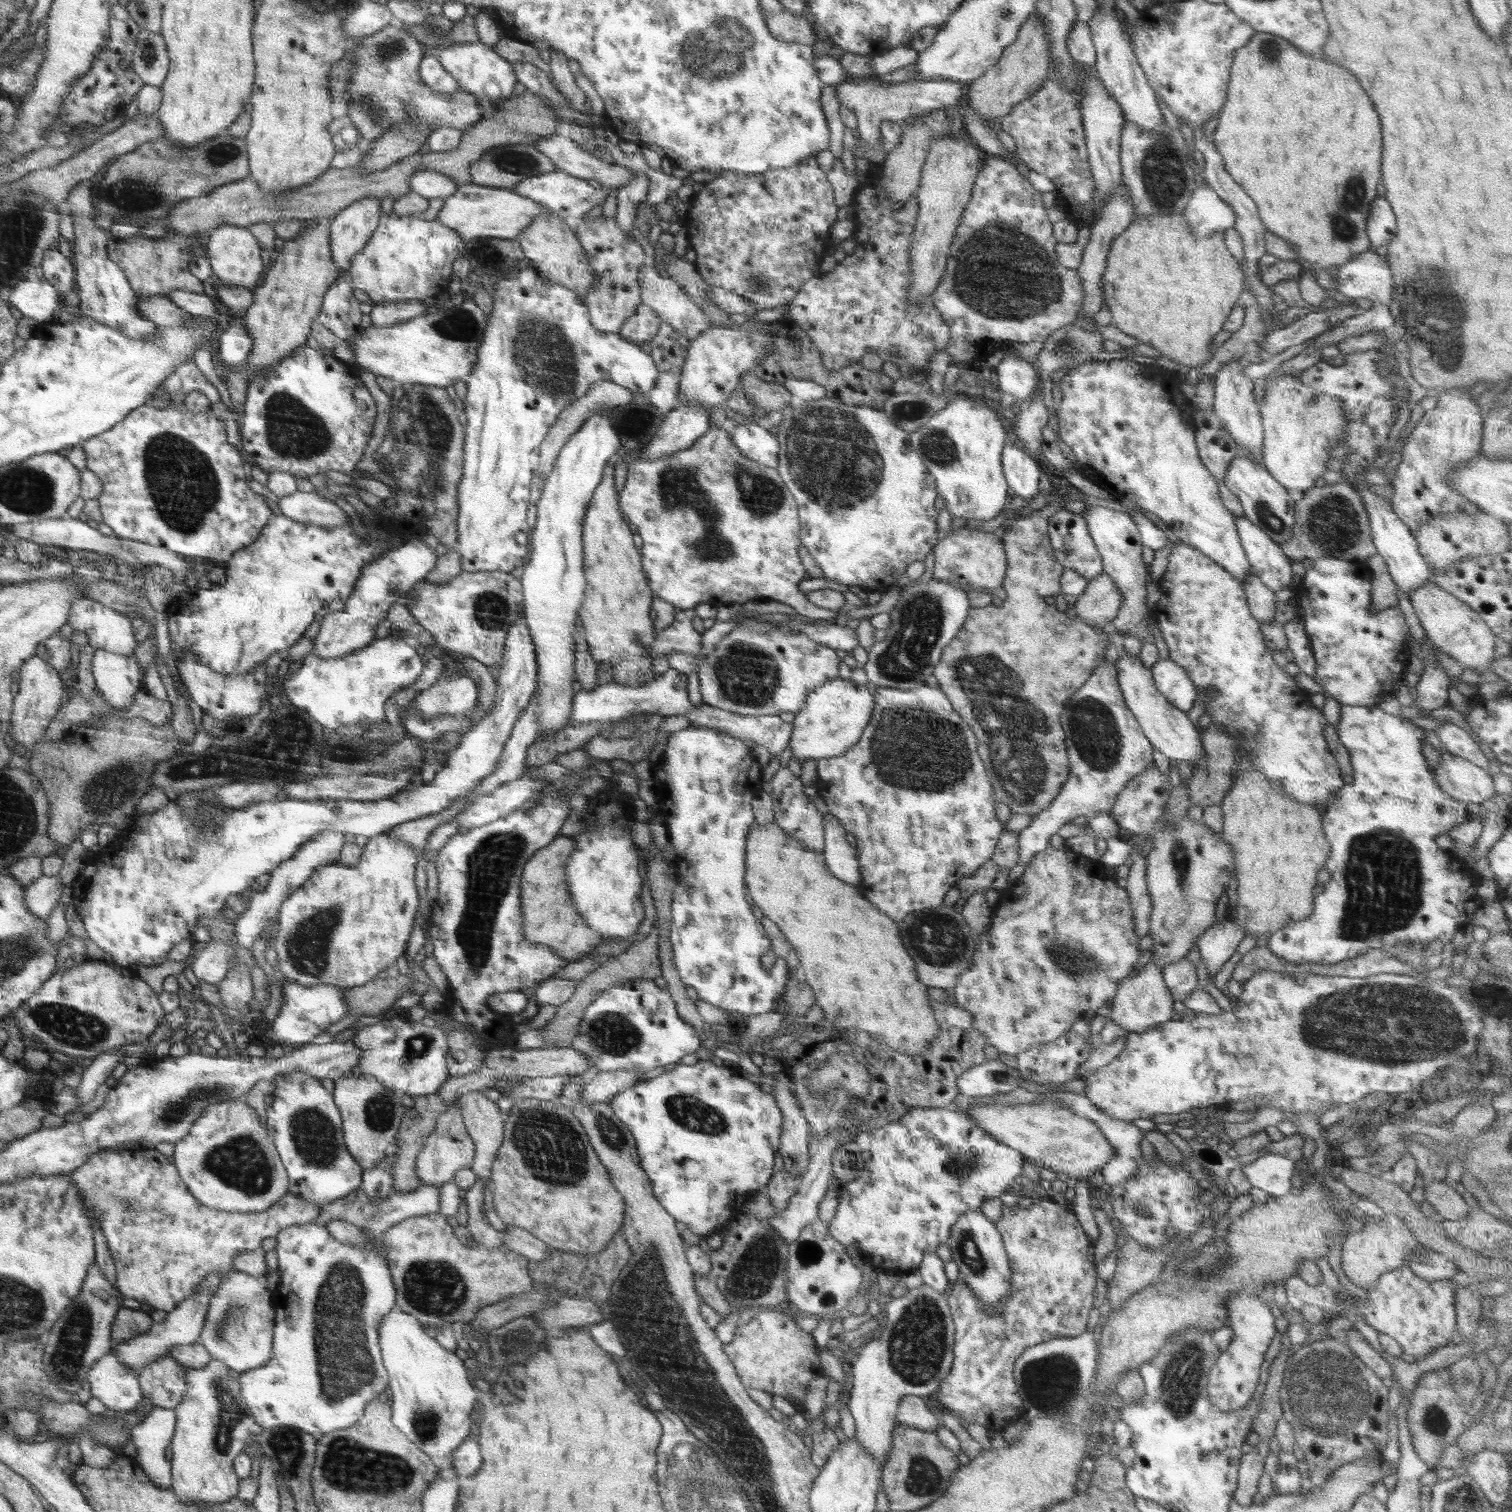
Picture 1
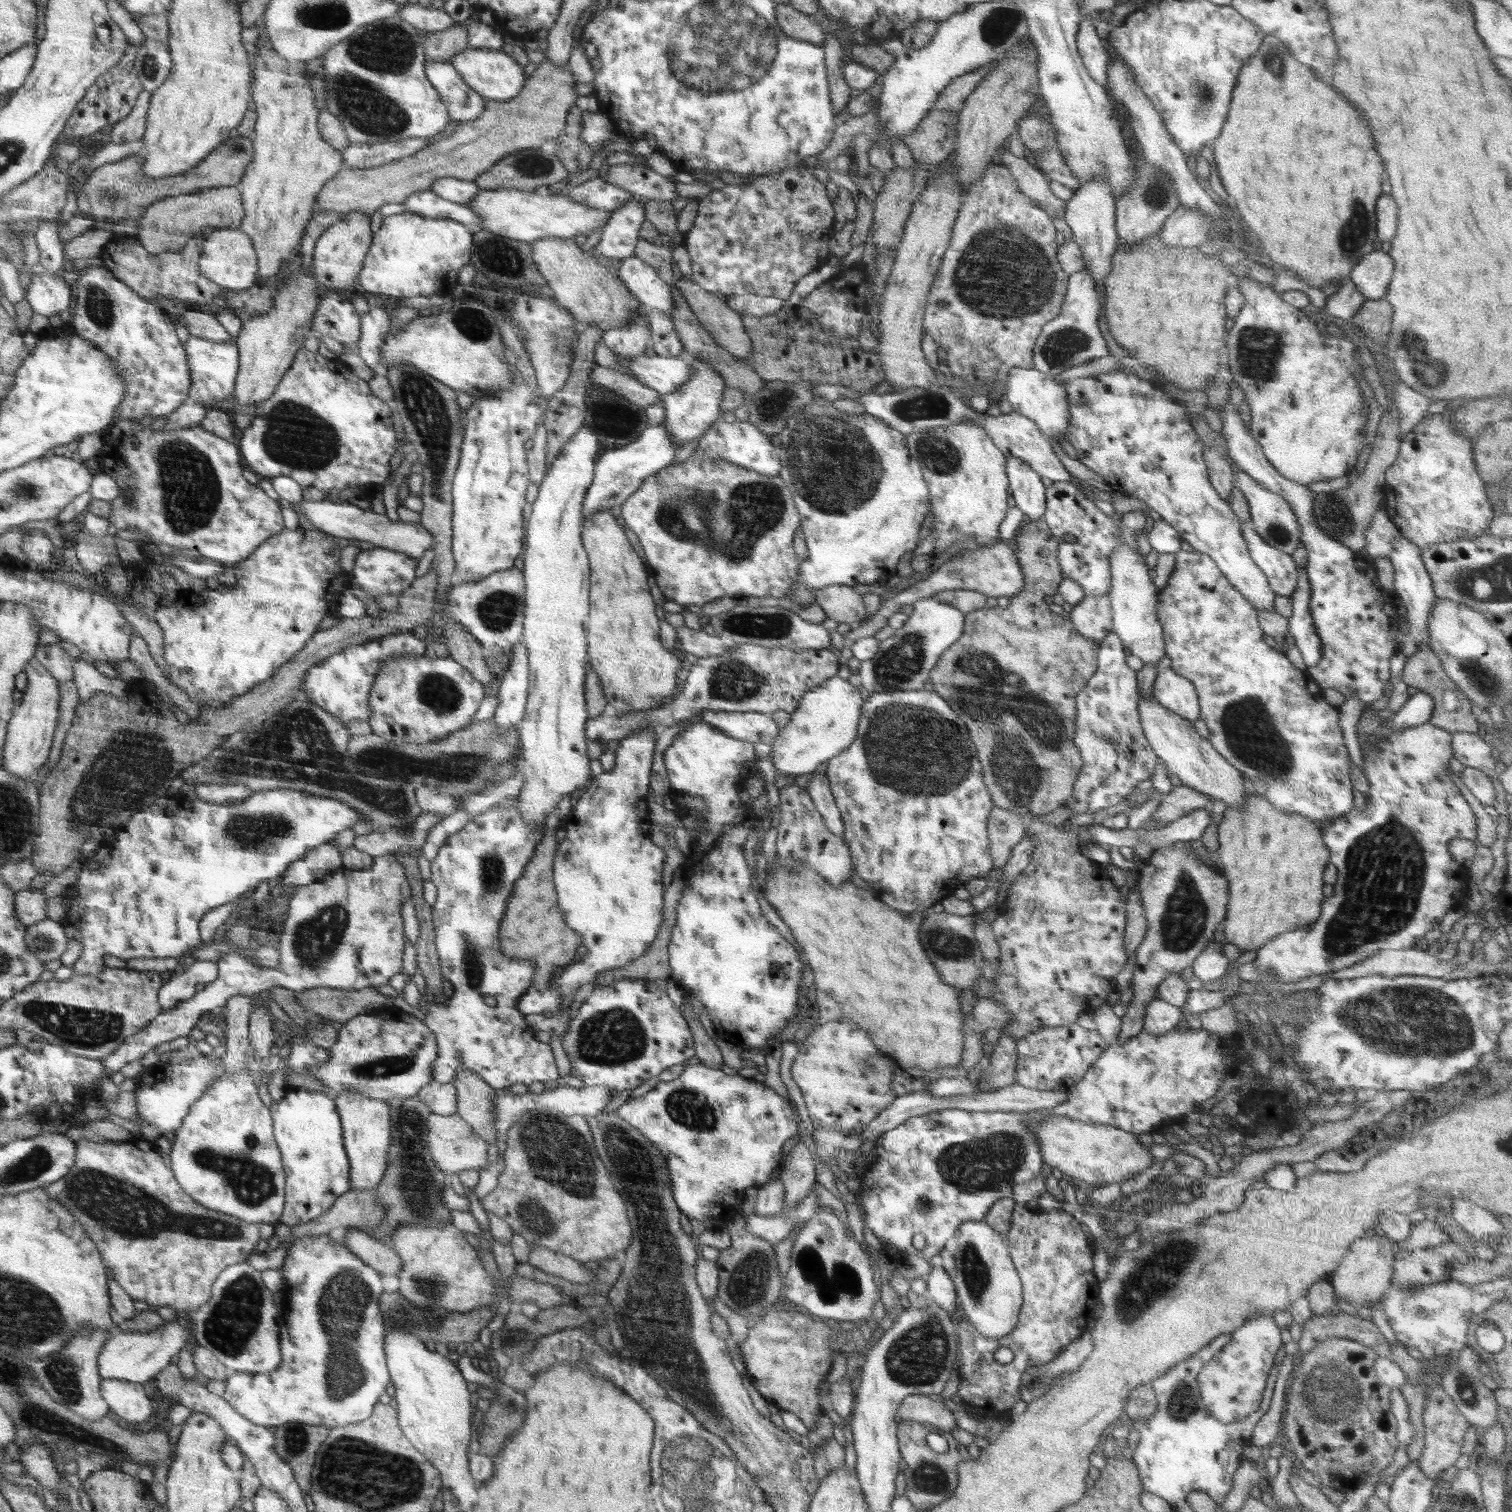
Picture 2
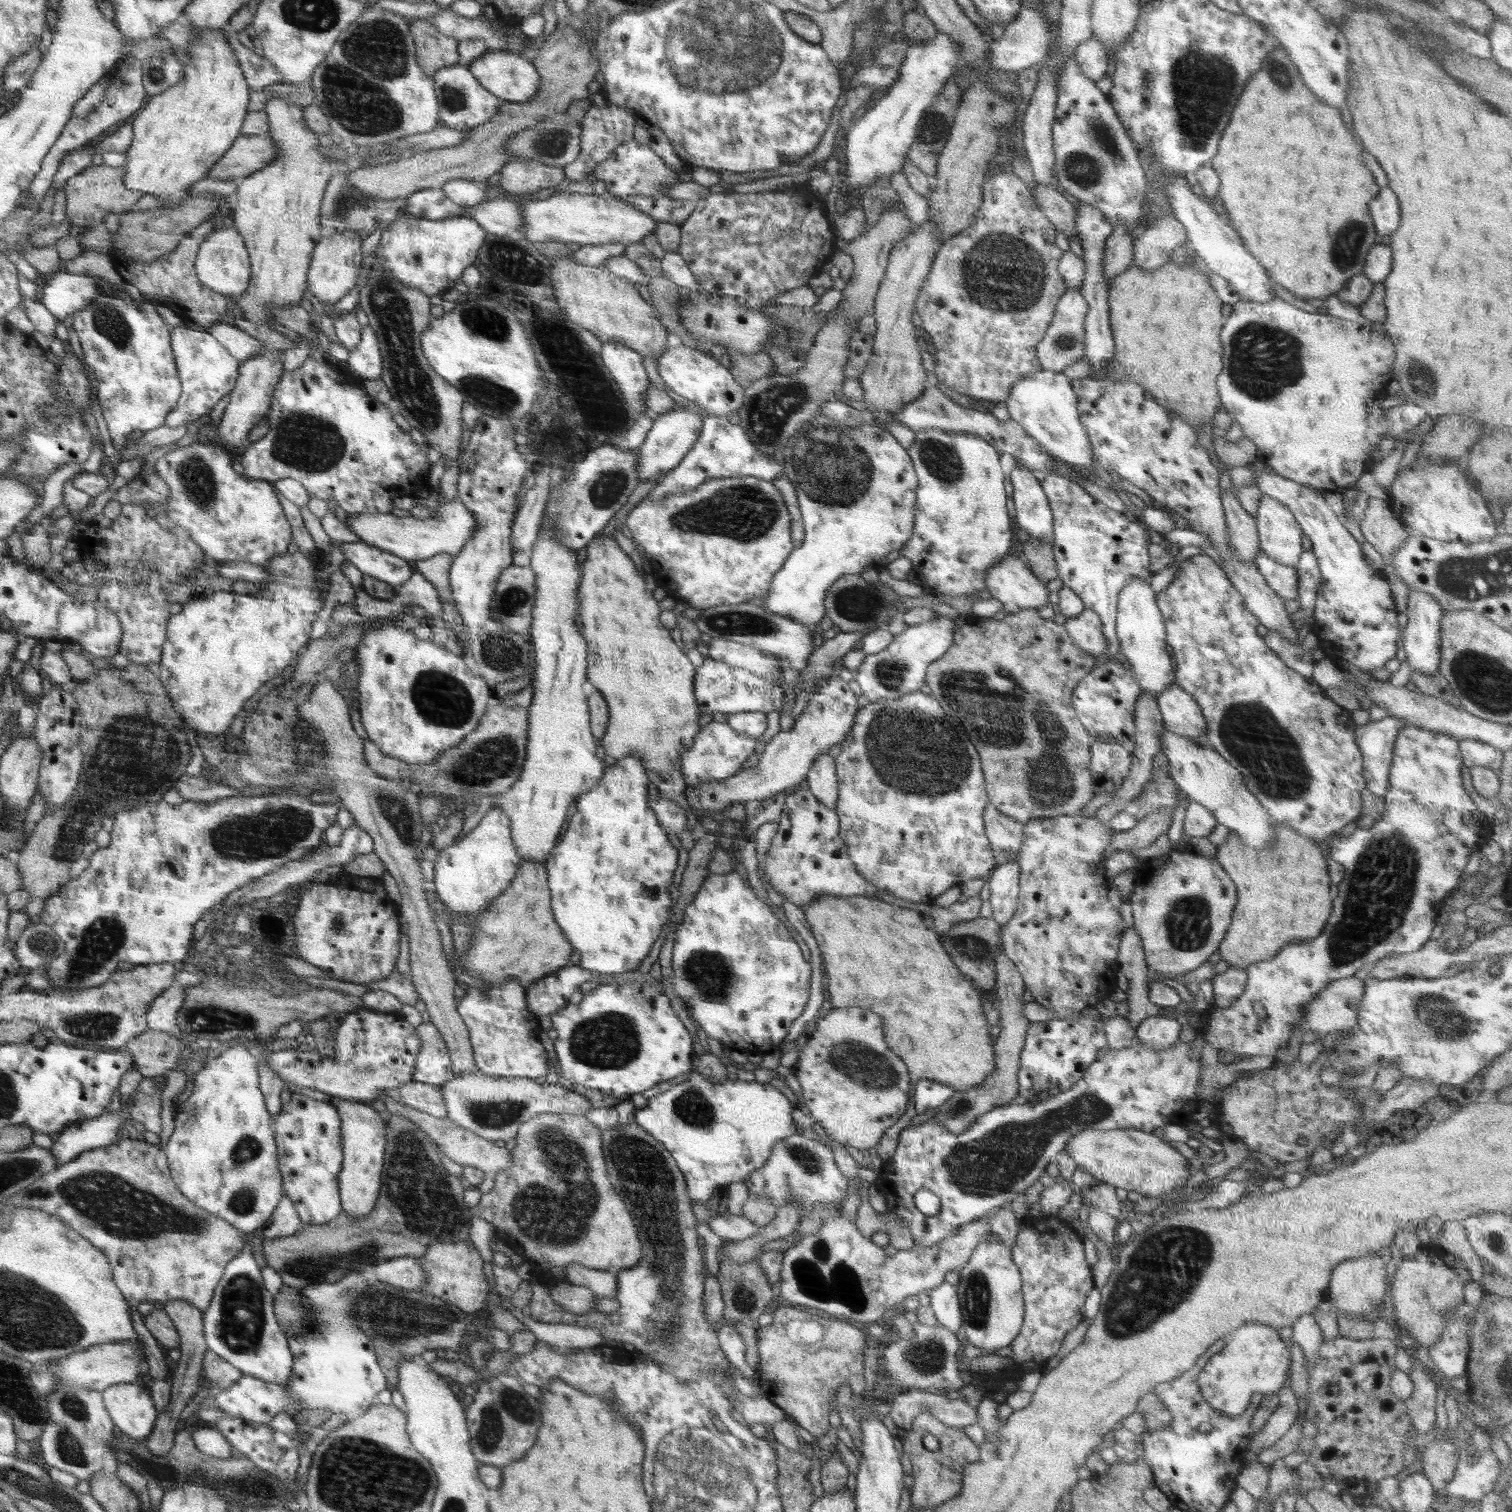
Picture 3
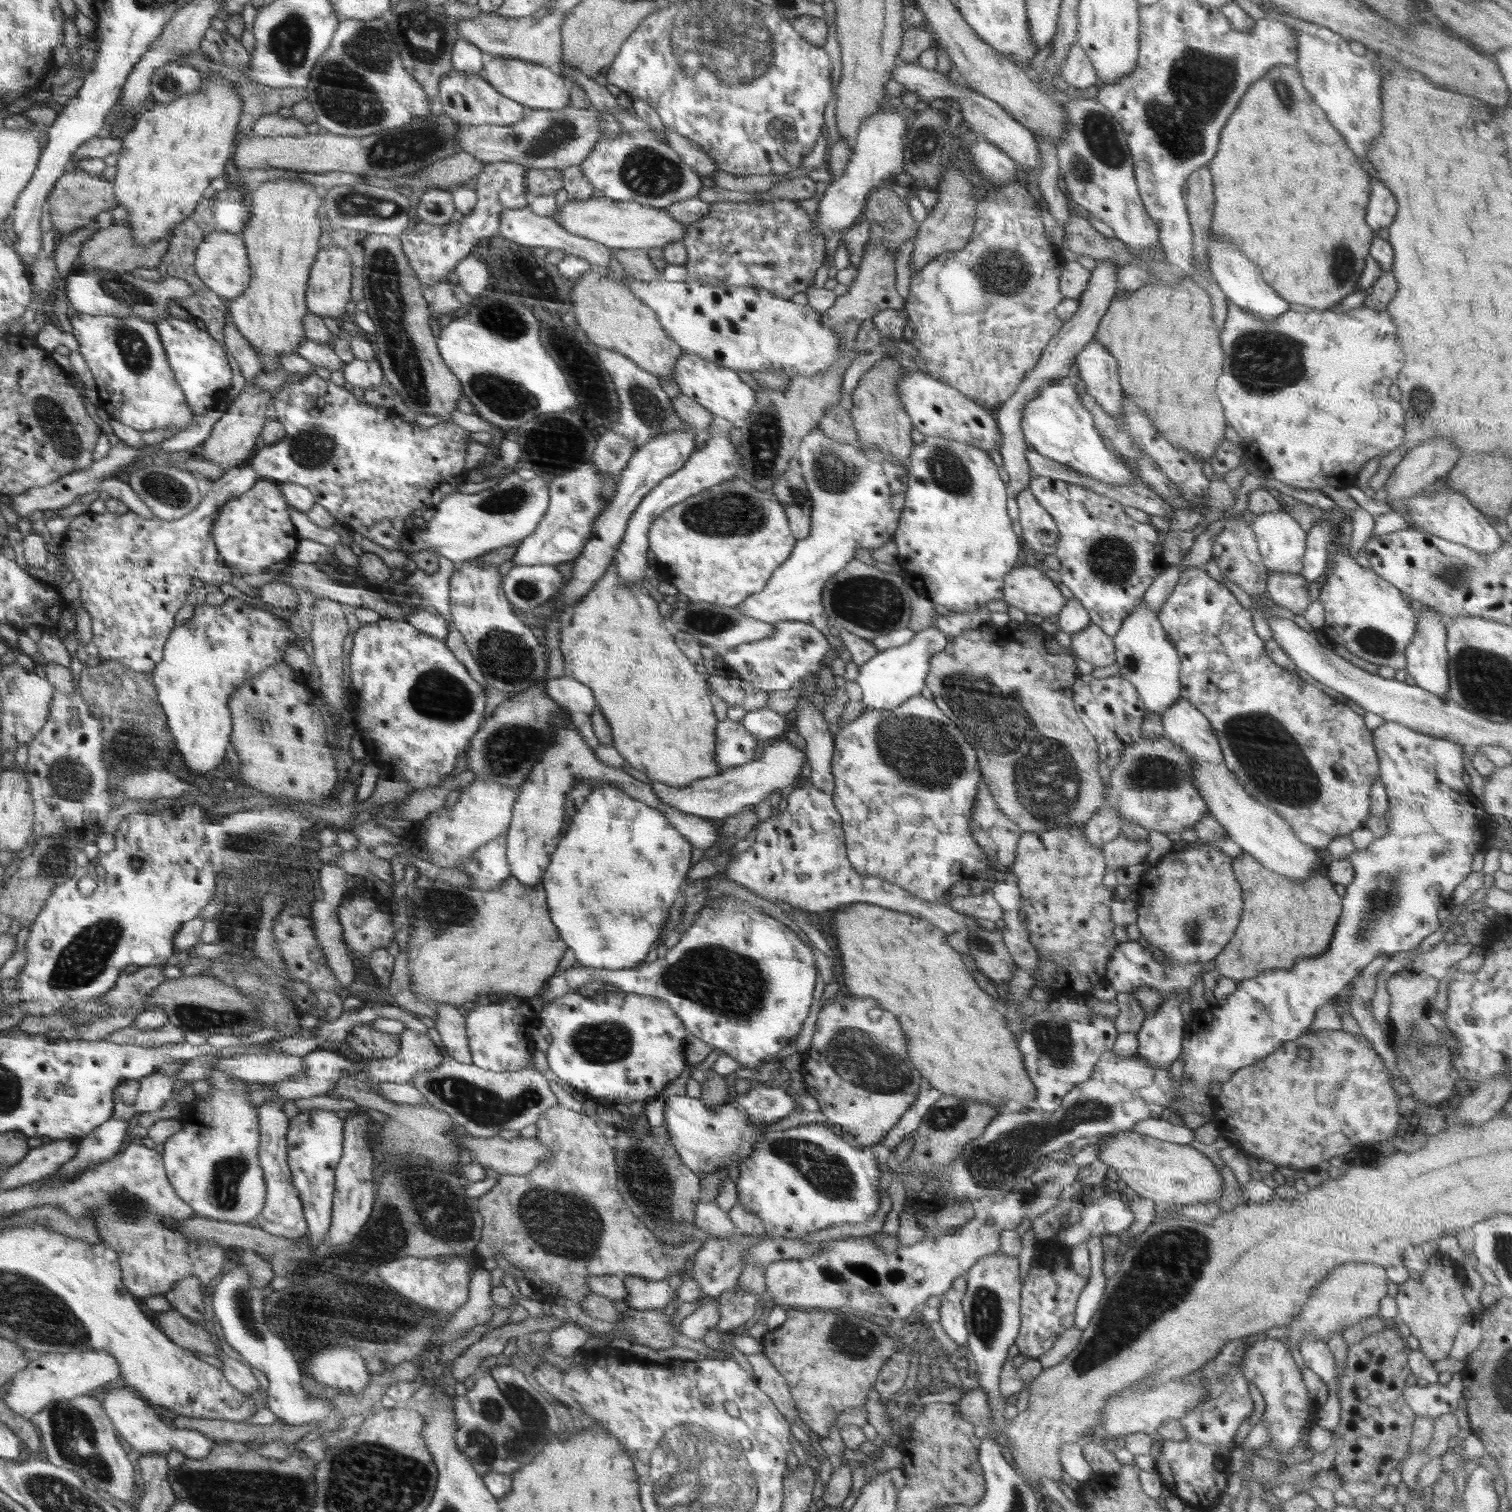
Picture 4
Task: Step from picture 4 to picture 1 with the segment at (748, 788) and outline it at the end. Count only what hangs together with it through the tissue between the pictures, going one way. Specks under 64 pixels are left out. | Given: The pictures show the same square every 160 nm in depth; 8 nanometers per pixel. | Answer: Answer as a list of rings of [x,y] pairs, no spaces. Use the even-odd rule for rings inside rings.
[[[840,676],[809,692],[805,707],[795,713],[792,722],[789,746],[793,750],[793,757],[802,763],[805,758],[818,760],[844,754],[860,740],[874,708],[874,697],[874,692],[865,685]]]

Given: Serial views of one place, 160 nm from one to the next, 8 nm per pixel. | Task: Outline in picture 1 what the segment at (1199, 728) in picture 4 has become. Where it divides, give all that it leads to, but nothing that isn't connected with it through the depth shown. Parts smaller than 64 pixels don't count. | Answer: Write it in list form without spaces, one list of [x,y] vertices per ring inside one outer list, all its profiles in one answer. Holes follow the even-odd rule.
[[[1158,659],[1151,668],[1156,688],[1176,708],[1187,713],[1194,704],[1197,688],[1186,671],[1170,659]]]

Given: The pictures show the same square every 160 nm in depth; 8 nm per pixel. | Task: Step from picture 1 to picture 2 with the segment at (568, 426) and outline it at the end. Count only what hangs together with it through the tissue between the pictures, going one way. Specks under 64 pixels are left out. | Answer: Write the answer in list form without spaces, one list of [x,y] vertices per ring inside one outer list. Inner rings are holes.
[[[596,365],[591,372],[590,380],[592,380],[594,386],[600,385],[608,388],[608,390],[619,394],[638,406],[647,407],[663,400],[660,393],[646,387],[640,381],[622,371]]]

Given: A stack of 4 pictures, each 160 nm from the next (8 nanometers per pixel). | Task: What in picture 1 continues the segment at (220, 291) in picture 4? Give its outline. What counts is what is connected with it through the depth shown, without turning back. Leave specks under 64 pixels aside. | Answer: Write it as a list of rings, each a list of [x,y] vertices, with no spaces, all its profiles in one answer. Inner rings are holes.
[[[222,225],[211,231],[208,243],[204,247],[215,281],[241,287],[256,287],[260,274],[264,272],[258,243],[258,238],[247,227]]]

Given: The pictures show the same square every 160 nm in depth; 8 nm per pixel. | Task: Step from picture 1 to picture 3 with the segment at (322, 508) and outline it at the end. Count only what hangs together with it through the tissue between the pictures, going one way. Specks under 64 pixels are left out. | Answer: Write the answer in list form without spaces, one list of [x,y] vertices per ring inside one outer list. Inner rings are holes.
[[[455,496],[452,500],[441,502],[436,515],[425,519],[397,517],[392,513],[352,515],[346,518],[345,525],[358,540],[380,550],[395,554],[411,563],[422,562],[425,558],[440,553],[448,553],[453,558],[463,549],[464,543],[473,538],[477,522],[462,501]]]

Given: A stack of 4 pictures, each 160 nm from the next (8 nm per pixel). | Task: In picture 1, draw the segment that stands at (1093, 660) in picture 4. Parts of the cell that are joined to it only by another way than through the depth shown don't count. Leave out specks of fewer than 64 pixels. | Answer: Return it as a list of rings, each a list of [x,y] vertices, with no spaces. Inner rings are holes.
[[[1102,572],[1095,579],[1087,581],[1085,591],[1071,606],[1076,610],[1080,620],[1101,631],[1106,622],[1116,618],[1122,605],[1120,595],[1121,592],[1116,588],[1112,578]]]

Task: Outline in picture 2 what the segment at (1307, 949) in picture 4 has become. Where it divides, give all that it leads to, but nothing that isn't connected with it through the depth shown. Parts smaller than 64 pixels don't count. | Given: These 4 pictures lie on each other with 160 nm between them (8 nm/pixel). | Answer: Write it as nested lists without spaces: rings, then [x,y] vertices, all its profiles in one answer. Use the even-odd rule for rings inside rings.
[[[1250,789],[1244,812],[1227,809],[1219,824],[1218,860],[1229,882],[1229,901],[1224,922],[1226,941],[1245,952],[1258,949],[1276,936],[1308,928],[1319,918],[1322,894],[1322,874],[1329,864],[1330,852],[1323,842],[1322,827],[1310,823],[1303,815],[1278,812],[1265,798]]]

